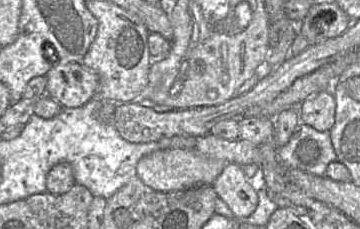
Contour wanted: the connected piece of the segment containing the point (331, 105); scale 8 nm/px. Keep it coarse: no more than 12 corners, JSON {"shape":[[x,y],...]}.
{"shape":[[322,91],[298,106],[301,122],[321,132],[335,124],[336,100]]}

